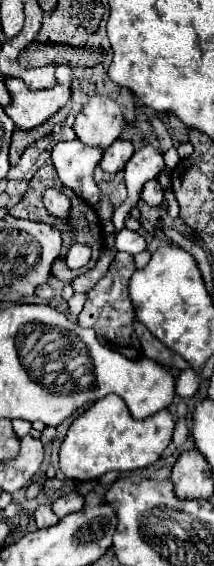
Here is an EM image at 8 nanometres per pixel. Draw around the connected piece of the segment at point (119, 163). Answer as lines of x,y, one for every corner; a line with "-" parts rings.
116,139
106,151
104,151
104,157
100,161
100,167
102,171
106,173
118,173
124,169
126,161
134,155
134,145
130,141
122,141
122,139

